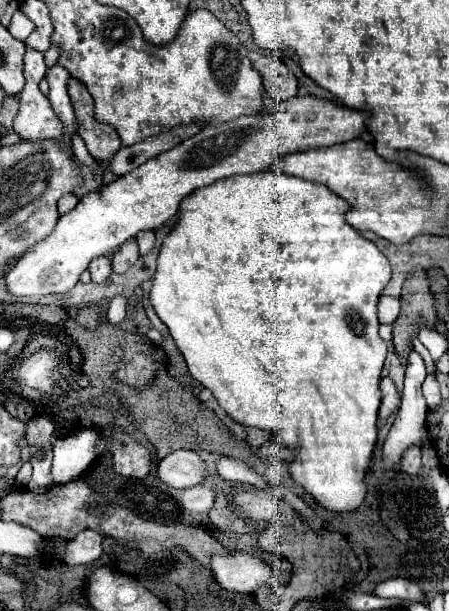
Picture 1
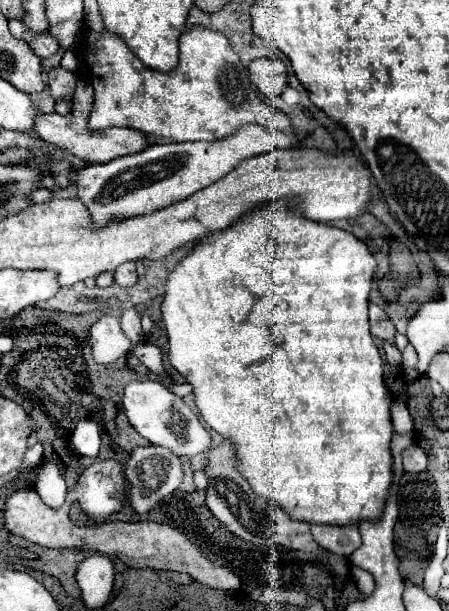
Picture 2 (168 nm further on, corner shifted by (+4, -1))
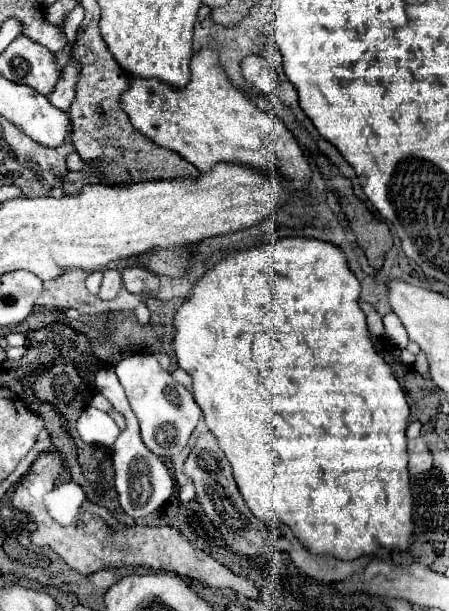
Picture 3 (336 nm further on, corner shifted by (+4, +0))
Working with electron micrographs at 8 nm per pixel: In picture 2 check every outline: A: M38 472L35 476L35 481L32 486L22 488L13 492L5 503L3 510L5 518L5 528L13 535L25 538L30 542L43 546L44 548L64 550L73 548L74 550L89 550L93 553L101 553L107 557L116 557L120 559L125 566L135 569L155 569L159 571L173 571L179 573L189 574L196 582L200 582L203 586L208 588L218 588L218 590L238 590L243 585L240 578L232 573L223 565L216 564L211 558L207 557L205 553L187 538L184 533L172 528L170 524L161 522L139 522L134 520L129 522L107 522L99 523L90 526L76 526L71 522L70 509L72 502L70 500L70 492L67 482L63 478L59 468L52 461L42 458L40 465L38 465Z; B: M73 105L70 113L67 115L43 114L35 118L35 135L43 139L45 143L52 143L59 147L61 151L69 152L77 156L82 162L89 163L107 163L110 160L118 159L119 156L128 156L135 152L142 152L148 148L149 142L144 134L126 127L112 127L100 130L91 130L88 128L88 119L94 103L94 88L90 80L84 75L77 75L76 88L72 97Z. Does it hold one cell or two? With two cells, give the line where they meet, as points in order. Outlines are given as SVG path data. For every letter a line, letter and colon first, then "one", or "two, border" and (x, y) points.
A: two, border (32, 485), (40, 498), (53, 508), (58, 508), (63, 503), (69, 490)
B: one

